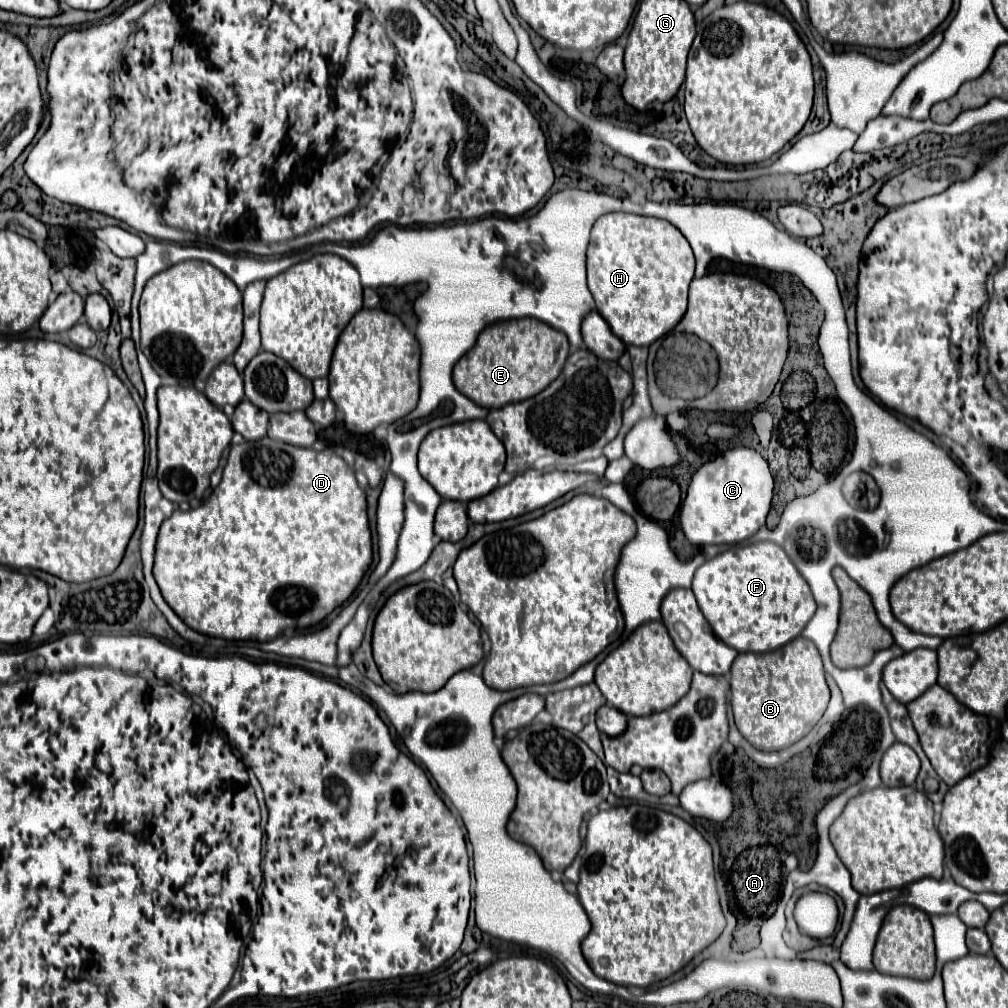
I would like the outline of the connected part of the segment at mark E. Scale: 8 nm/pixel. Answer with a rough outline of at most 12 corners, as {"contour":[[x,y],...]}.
{"contour":[[540,320],[496,322],[454,366],[454,386],[502,408],[542,392],[568,356]]}

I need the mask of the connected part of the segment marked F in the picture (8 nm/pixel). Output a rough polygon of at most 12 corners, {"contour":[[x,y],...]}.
{"contour":[[774,542],[696,570],[714,634],[738,652],[788,644],[816,612]]}

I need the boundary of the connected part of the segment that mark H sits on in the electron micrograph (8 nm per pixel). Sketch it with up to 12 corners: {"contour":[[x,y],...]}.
{"contour":[[600,216],[588,288],[624,344],[686,312],[694,254],[674,224]]}

